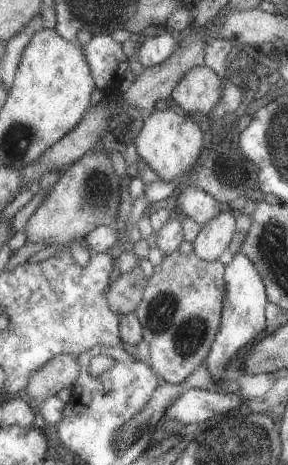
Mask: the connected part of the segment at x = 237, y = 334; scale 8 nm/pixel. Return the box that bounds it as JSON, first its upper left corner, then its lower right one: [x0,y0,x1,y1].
[202,252,269,377]

